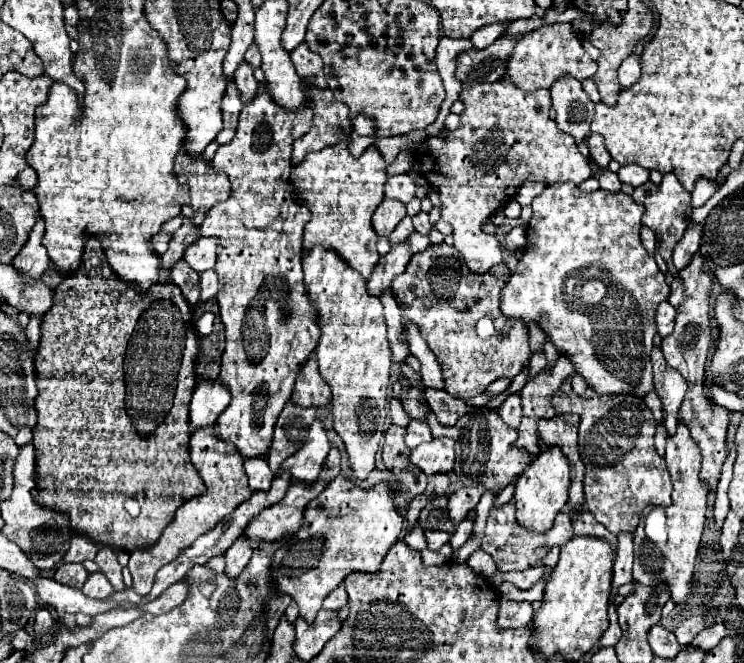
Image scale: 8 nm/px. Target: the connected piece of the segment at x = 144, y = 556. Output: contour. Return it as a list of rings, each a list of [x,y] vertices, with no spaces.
[[[206,425],[202,429],[196,429],[190,437],[192,463],[198,467],[198,471],[202,475],[202,481],[206,485],[206,493],[184,501],[176,509],[174,519],[162,531],[162,537],[158,539],[158,543],[154,543],[148,549],[134,549],[130,553],[128,569],[132,573],[132,589],[138,595],[150,593],[154,577],[162,565],[174,561],[174,557],[178,557],[180,551],[188,549],[202,533],[208,533],[210,529],[214,529],[214,525],[218,521],[222,521],[222,517],[230,515],[242,501],[248,501],[252,497],[252,491],[246,483],[246,471],[242,465],[242,461],[244,461],[242,455],[238,453],[238,449],[230,441],[220,439],[214,429],[216,429],[216,425]]]

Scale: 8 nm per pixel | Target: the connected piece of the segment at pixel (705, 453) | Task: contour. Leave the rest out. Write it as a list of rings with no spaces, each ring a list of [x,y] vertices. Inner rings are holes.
[[[692,389],[688,391],[688,395],[684,397],[684,403],[680,407],[678,413],[680,421],[686,421],[690,435],[694,437],[694,441],[700,447],[702,453],[702,479],[706,479],[710,489],[716,489],[718,479],[720,479],[720,471],[722,471],[722,463],[726,459],[726,427],[728,427],[728,411],[722,409],[720,405],[710,405],[702,393],[702,389]]]

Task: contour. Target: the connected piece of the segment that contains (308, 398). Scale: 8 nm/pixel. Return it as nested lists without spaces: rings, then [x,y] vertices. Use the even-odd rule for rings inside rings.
[[[310,353],[310,357],[306,359],[304,367],[300,369],[300,373],[296,377],[292,401],[302,407],[310,407],[310,405],[320,407],[330,401],[330,395],[332,395],[330,385],[322,379],[322,375],[318,371],[316,353]]]

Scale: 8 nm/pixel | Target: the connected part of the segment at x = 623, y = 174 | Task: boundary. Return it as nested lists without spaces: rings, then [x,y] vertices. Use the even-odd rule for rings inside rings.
[[[624,165],[624,167],[620,167],[618,177],[620,177],[622,183],[630,183],[632,187],[638,187],[638,185],[642,185],[642,183],[646,183],[650,179],[648,169],[642,169],[638,165]]]

